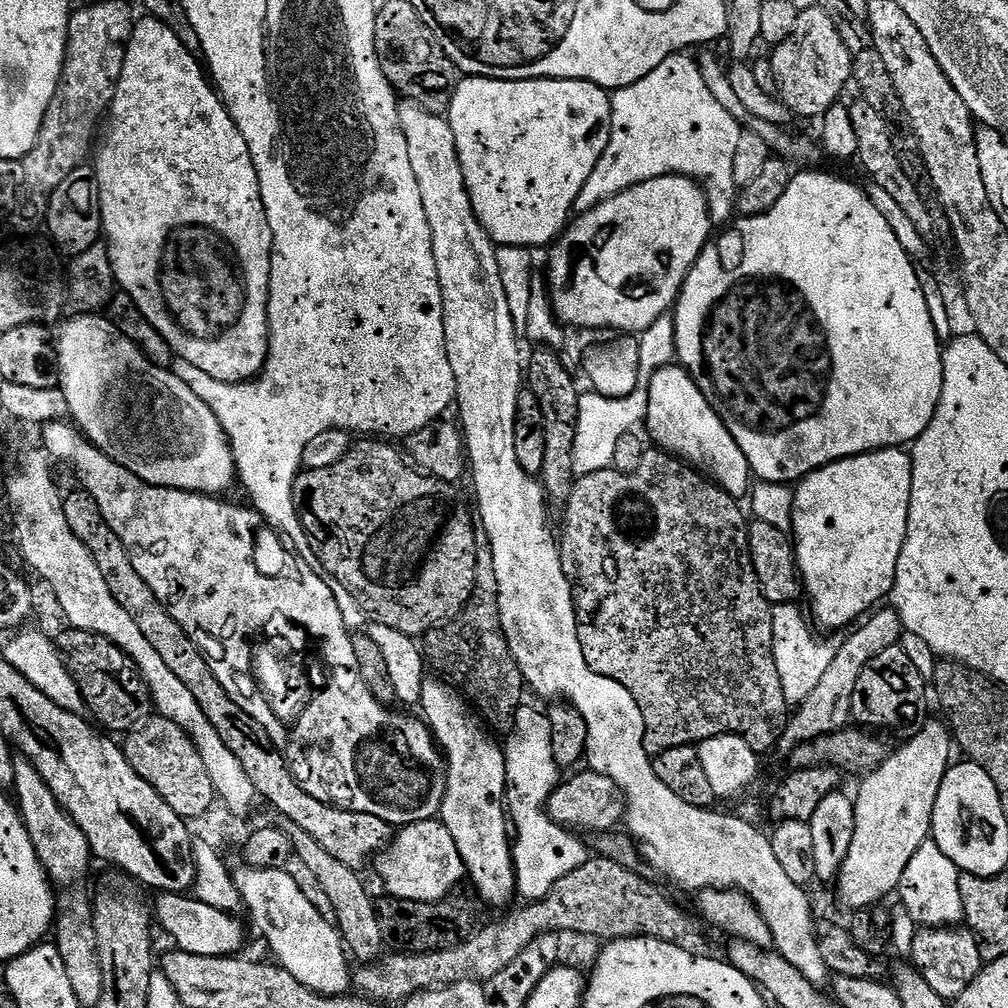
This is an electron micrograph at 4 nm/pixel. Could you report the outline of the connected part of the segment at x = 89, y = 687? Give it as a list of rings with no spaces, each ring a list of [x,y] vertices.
[[[71,626],[65,629],[60,637],[55,637],[54,643],[78,682],[87,711],[96,715],[95,723],[109,733],[127,734],[149,719],[154,712],[152,695],[134,661],[117,644],[110,642],[110,638],[102,638],[102,634]]]

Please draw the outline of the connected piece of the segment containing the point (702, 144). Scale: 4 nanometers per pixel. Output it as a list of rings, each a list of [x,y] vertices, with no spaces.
[[[677,54],[666,58],[658,70],[650,70],[646,78],[634,82],[625,88],[617,88],[612,97],[612,133],[610,142],[598,158],[598,166],[594,166],[594,174],[586,178],[586,186],[582,186],[580,213],[588,212],[598,206],[606,198],[618,194],[635,184],[646,182],[659,176],[689,176],[692,180],[702,182],[702,187],[708,195],[708,206],[712,210],[712,222],[716,226],[724,226],[733,219],[737,211],[736,197],[738,189],[734,182],[734,154],[738,151],[738,138],[742,131],[741,121],[736,120],[710,94],[706,82],[702,82],[699,63],[691,60],[691,55]]]

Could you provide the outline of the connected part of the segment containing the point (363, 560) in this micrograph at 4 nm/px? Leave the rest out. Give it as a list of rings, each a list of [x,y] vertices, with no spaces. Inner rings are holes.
[[[364,438],[361,439],[364,440],[361,442],[353,443],[352,447],[350,448],[348,452],[348,456],[342,458],[340,462],[337,462],[334,464],[334,466],[330,466],[326,469],[320,469],[320,470],[308,470],[308,471],[301,471],[300,475],[296,477],[296,485],[294,486],[294,502],[296,503],[296,509],[298,510],[298,514],[300,515],[300,521],[302,522],[302,526],[306,530],[306,534],[310,538],[310,546],[314,550],[314,554],[316,555],[316,560],[318,561],[318,564],[321,564],[323,571],[327,573],[329,577],[337,585],[340,583],[339,586],[343,591],[348,592],[353,598],[358,602],[358,606],[361,610],[363,610],[365,617],[369,621],[381,624],[382,626],[390,626],[390,630],[398,630],[398,634],[406,634],[407,636],[413,637],[413,638],[423,638],[428,635],[429,632],[432,631],[434,628],[439,628],[441,624],[448,623],[449,620],[456,619],[457,616],[460,615],[461,612],[463,612],[464,607],[469,604],[472,600],[472,594],[476,590],[476,550],[478,547],[478,541],[476,541],[476,532],[478,536],[478,524],[477,521],[474,519],[474,512],[473,509],[470,507],[468,509],[468,504],[466,501],[463,500],[462,497],[460,497],[459,487],[457,487],[456,484],[447,484],[444,480],[439,480],[438,477],[433,476],[415,466],[413,466],[410,463],[409,457],[405,455],[403,451],[400,452],[398,449],[395,448],[392,443],[389,442],[387,439],[384,438]]]

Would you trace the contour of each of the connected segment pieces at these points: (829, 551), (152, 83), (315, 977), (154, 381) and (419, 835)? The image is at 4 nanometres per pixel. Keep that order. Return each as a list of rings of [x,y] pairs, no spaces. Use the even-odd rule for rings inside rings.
[[[903,447],[880,448],[877,452],[863,452],[861,456],[848,456],[844,460],[836,460],[811,472],[795,485],[794,510],[792,511],[791,537],[796,545],[796,564],[800,567],[800,578],[806,600],[812,603],[810,616],[817,625],[824,628],[844,628],[855,625],[865,614],[871,613],[881,603],[880,599],[887,597],[892,590],[892,583],[898,570],[898,558],[902,554],[902,546],[906,542],[906,526],[910,510],[910,486],[912,485],[912,458]]]
[[[145,15],[145,20],[137,19],[132,26],[132,37],[128,40],[128,49],[126,50],[126,58],[122,66],[122,78],[116,84],[116,93],[112,99],[112,107],[106,116],[106,124],[108,120],[108,133],[104,136],[104,145],[95,153],[96,161],[94,167],[98,174],[98,186],[100,187],[100,209],[102,210],[102,236],[108,246],[108,257],[112,263],[112,273],[116,275],[116,283],[130,298],[134,298],[134,302],[138,306],[138,310],[142,310],[142,314],[150,322],[150,326],[154,326],[154,330],[158,330],[158,334],[162,334],[162,338],[166,338],[166,342],[172,345],[172,351],[177,357],[186,362],[190,362],[190,366],[198,366],[198,370],[210,374],[210,378],[218,378],[218,382],[226,382],[227,384],[242,384],[245,380],[254,380],[260,375],[264,369],[264,363],[268,361],[268,333],[270,331],[270,317],[268,315],[268,299],[270,298],[270,270],[272,269],[272,231],[270,230],[270,222],[266,218],[266,210],[262,202],[262,190],[258,182],[258,170],[254,166],[254,158],[250,154],[250,146],[246,142],[246,138],[238,130],[238,126],[233,122],[232,116],[228,112],[228,105],[224,103],[219,92],[210,83],[209,77],[206,75],[205,69],[202,67],[201,61],[197,59],[194,53],[181,42],[178,34],[170,26],[166,26],[157,20],[155,16]]]
[[[250,868],[235,869],[234,879],[244,900],[247,915],[256,919],[256,928],[272,947],[275,963],[279,964],[302,986],[310,986],[323,996],[343,996],[349,991],[354,976],[348,972],[349,953],[333,921],[322,918],[314,905],[298,890],[294,878],[285,869]]]
[[[76,314],[71,318],[59,325],[55,342],[60,371],[58,386],[66,394],[66,402],[70,402],[69,417],[76,427],[111,460],[147,484],[201,494],[224,494],[232,483],[235,485],[238,471],[232,443],[214,416],[214,410],[171,370],[152,363],[111,320],[100,314]]]
[[[439,819],[403,825],[393,835],[391,844],[380,853],[379,864],[380,880],[388,891],[385,893],[397,900],[434,902],[445,899],[451,893],[448,891],[466,876],[462,854],[458,854],[450,830],[446,830]]]

